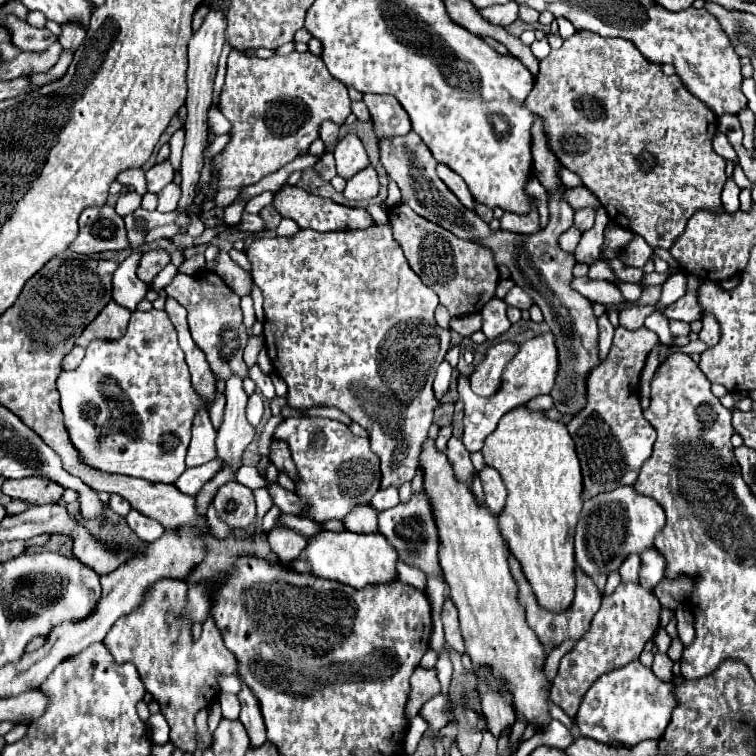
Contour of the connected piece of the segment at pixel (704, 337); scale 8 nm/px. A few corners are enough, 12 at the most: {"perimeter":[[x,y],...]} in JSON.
{"perimeter":[[713,315],[703,317],[699,339],[713,347],[721,337]]}

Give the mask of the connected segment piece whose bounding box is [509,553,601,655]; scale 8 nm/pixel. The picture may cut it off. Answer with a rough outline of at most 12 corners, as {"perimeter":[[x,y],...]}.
{"perimeter":[[509,553],[527,623],[549,655],[589,633],[601,593],[575,565],[575,599],[561,613],[537,603],[521,563]]}

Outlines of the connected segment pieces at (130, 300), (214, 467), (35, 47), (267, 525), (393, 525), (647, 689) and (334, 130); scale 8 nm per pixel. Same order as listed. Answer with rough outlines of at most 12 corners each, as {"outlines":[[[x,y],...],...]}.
{"outlines":[[[133,251],[113,273],[113,299],[131,311],[147,293]],[[213,459],[201,467],[187,469],[175,487],[195,495],[225,467]],[[5,15],[13,43],[23,51],[45,51],[59,37]],[[271,507],[261,523],[261,531],[269,531],[277,525],[281,511]],[[425,489],[379,515],[409,567],[443,579],[441,541]],[[633,661],[601,675],[577,711],[585,737],[659,739],[673,683]],[[325,121],[321,141],[327,147],[337,143],[339,125]]]}

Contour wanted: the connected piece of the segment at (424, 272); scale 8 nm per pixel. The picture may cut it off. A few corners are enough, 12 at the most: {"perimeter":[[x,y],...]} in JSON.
{"perimeter":[[389,211],[411,269],[453,317],[495,295],[489,249]]}

